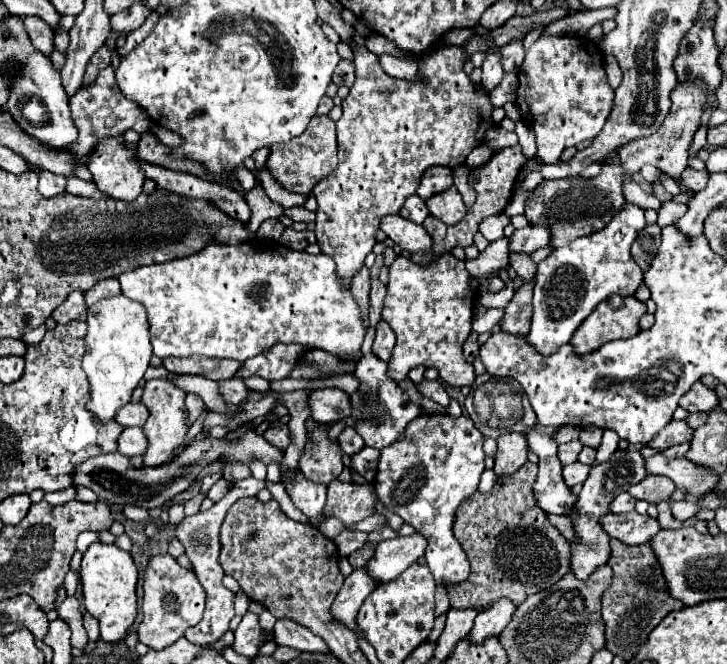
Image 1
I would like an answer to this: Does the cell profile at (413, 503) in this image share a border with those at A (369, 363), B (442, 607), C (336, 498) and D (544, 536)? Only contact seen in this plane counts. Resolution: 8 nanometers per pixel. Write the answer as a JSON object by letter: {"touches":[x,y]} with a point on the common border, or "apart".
{"A":{"touches":[403,432]},"B":{"touches":[443,587]},"C":{"touches":[373,490]},"D":{"touches":[460,544]}}

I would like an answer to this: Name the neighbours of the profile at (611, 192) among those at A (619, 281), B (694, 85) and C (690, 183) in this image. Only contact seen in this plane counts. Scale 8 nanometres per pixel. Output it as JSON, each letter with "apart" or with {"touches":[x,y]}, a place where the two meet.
{"A":{"touches":[595,230]},"B":{"touches":[622,168]},"C":"apart"}

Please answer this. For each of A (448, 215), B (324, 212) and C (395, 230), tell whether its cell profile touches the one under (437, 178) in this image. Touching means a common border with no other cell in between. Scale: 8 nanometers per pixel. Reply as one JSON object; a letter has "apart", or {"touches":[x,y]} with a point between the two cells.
{"A":{"touches":[439,192]},"B":{"touches":[428,168]},"C":"apart"}

